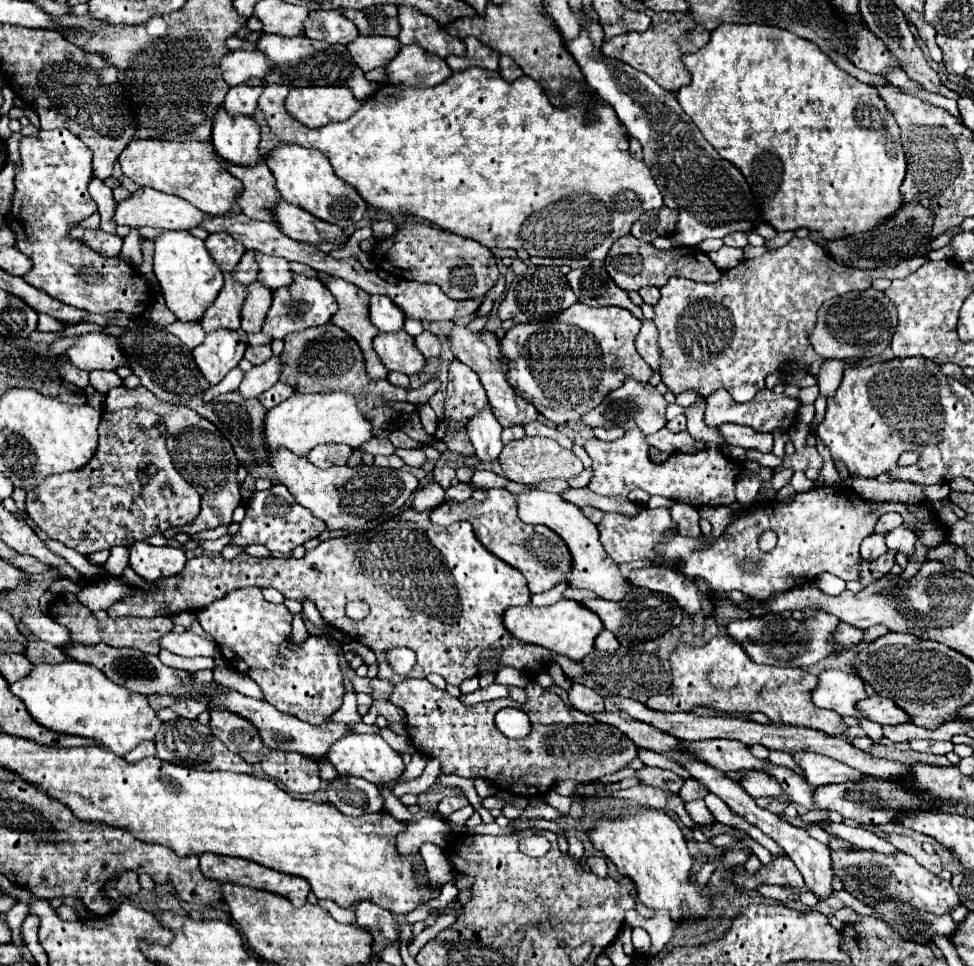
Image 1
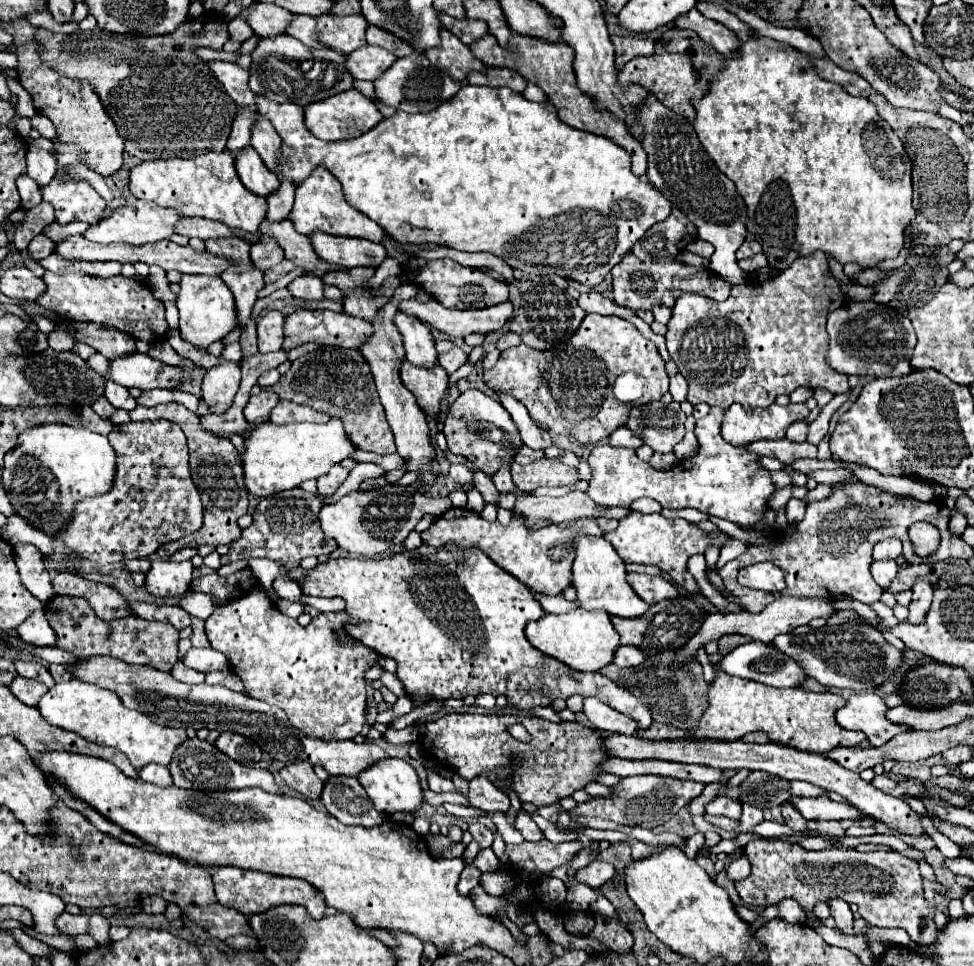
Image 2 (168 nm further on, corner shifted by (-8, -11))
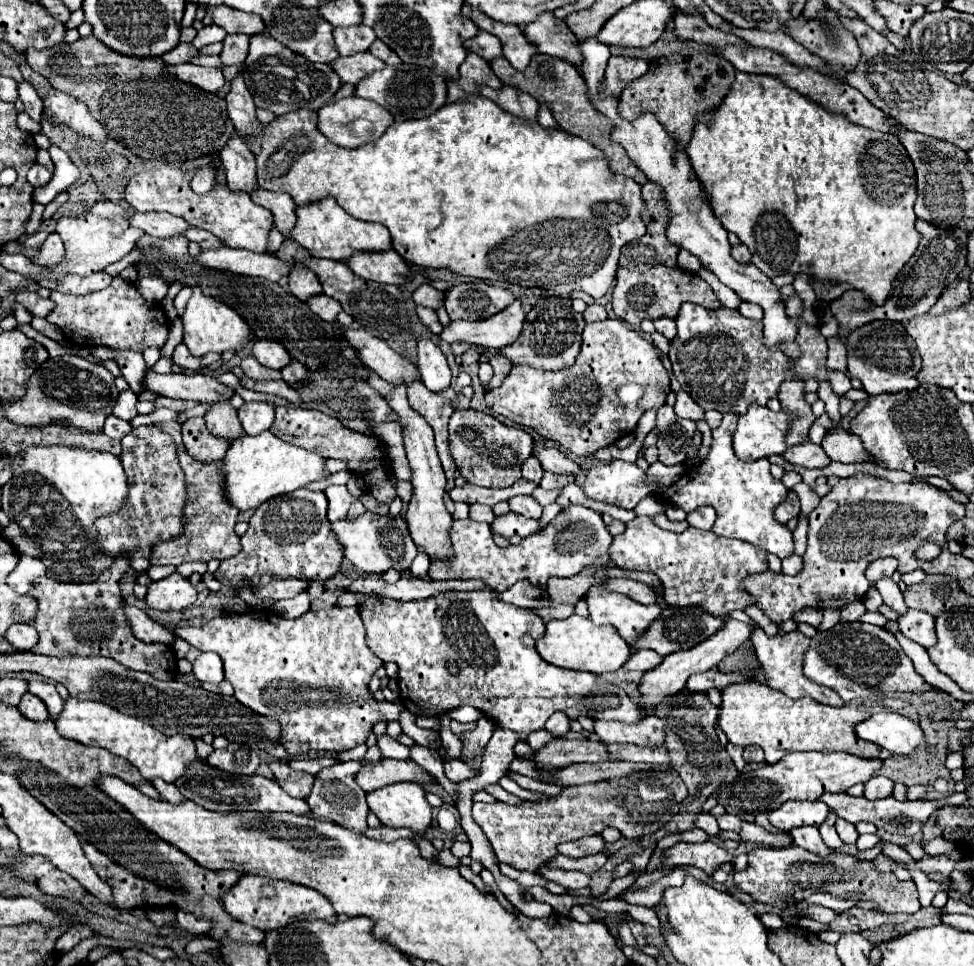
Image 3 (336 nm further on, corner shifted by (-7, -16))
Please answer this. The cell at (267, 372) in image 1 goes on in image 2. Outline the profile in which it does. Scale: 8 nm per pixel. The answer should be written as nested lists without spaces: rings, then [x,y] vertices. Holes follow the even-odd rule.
[[[264,389],[262,393],[250,397],[246,409],[244,409],[244,415],[250,423],[264,423],[268,421],[268,415],[272,411],[272,407],[278,403],[278,395],[270,389]]]

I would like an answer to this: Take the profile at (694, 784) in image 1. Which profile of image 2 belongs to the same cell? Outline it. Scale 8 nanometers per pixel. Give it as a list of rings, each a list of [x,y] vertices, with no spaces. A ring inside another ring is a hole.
[[[714,797],[706,805],[704,813],[708,813],[708,815],[726,815],[730,819],[740,819],[742,805],[740,805],[740,801],[734,801],[734,799],[728,799],[728,797]]]

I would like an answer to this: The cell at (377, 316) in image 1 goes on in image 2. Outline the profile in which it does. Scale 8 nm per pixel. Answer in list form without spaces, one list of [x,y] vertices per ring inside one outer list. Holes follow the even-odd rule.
[[[398,311],[394,315],[394,325],[400,331],[404,339],[404,351],[406,359],[418,367],[432,367],[438,363],[436,349],[434,349],[434,337],[420,319],[404,315]]]

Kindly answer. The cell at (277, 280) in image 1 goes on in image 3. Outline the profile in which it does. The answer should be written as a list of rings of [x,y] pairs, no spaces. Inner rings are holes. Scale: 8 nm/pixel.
[[[323,294],[311,298],[307,304],[321,320],[327,320],[327,322],[335,322],[337,314],[341,312],[341,304],[337,300],[331,300],[329,296],[323,296]]]

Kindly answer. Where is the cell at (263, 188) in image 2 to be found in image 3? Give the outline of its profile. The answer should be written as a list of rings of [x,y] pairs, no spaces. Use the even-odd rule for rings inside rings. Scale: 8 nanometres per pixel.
[[[259,188],[251,194],[251,200],[271,210],[271,214],[275,216],[275,228],[279,228],[279,232],[283,232],[283,236],[291,240],[291,228],[295,228],[295,222],[297,222],[297,216],[295,216],[297,206],[293,204],[293,198],[283,192],[269,192]]]

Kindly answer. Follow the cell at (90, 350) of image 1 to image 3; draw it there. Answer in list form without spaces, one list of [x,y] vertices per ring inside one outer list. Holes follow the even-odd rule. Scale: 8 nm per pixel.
[[[147,372],[145,376],[145,388],[157,392],[159,396],[167,398],[181,398],[181,400],[193,400],[193,402],[219,402],[223,398],[231,398],[235,394],[233,388],[221,384],[213,376],[207,374],[155,374]]]

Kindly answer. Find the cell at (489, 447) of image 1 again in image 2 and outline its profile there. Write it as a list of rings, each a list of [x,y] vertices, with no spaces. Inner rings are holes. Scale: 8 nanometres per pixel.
[[[502,463],[502,467],[496,473],[492,473],[492,481],[494,481],[498,491],[514,491],[514,483],[510,479],[510,465],[508,463]]]

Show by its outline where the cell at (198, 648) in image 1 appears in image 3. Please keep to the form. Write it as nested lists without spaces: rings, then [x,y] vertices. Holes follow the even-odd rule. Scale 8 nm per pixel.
[[[205,652],[193,662],[193,674],[197,680],[211,682],[211,684],[219,684],[225,678],[221,658],[213,652]]]

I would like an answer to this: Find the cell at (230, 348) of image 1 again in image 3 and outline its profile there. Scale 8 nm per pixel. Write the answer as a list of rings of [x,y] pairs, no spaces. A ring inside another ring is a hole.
[[[223,398],[211,406],[213,408],[205,414],[205,420],[207,420],[207,428],[213,436],[229,440],[229,442],[237,440],[239,436],[245,436],[241,422],[237,418],[237,410],[233,406],[229,406],[229,398]]]

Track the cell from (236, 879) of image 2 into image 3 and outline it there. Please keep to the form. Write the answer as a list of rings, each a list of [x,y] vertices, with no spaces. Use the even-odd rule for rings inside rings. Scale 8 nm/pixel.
[[[249,874],[241,876],[241,880],[223,896],[223,906],[235,920],[261,928],[263,932],[283,928],[293,920],[325,920],[329,924],[337,922],[337,912],[333,910],[331,902],[317,890],[293,882],[269,880],[261,876],[249,876]]]

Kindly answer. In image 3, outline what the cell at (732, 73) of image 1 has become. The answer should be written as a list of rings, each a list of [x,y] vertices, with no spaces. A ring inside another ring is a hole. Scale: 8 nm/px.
[[[737,72],[731,92],[709,116],[709,124],[695,126],[685,152],[697,180],[711,196],[713,216],[727,232],[739,236],[753,256],[751,264],[769,278],[803,272],[817,280],[847,282],[873,304],[883,304],[897,272],[919,246],[913,212],[915,170],[903,144],[895,136],[853,126],[847,118],[829,114],[773,76]]]

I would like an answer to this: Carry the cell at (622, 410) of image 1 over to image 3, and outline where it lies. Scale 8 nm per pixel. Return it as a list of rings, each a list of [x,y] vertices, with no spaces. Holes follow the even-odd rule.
[[[661,406],[657,410],[657,448],[659,448],[659,462],[667,466],[683,464],[687,460],[687,448],[693,442],[697,426],[691,420],[677,418],[673,408]]]

